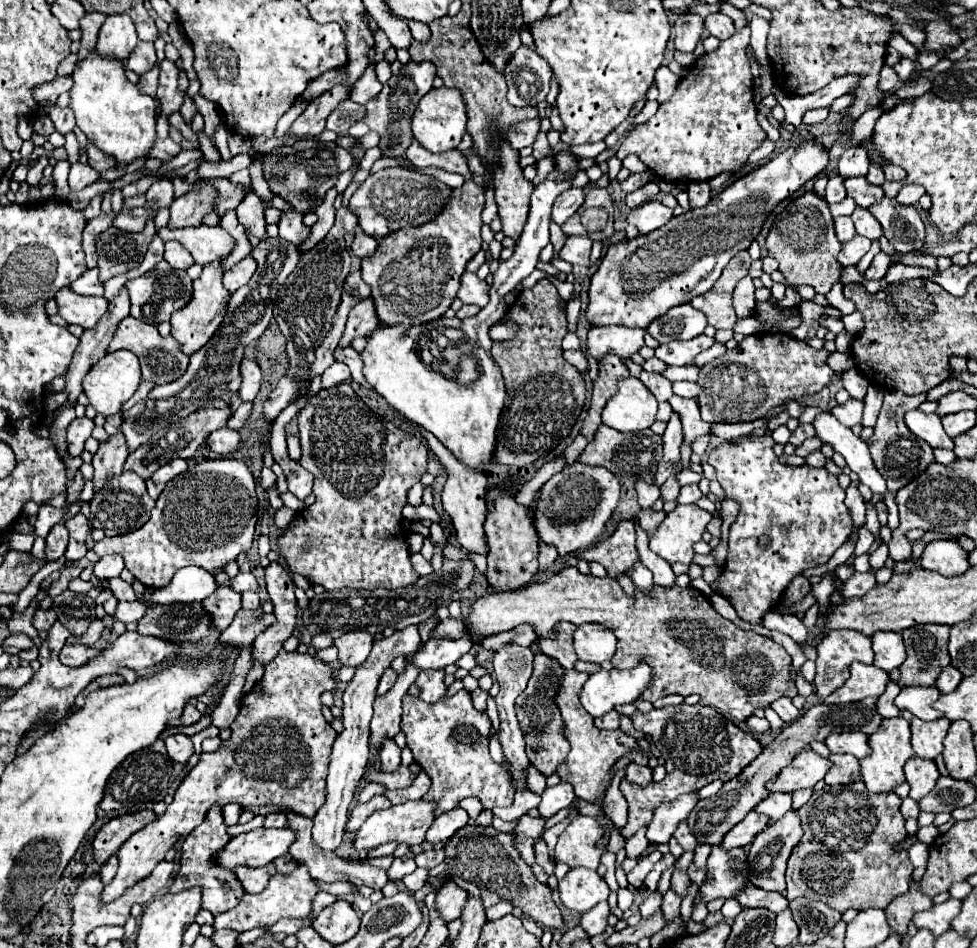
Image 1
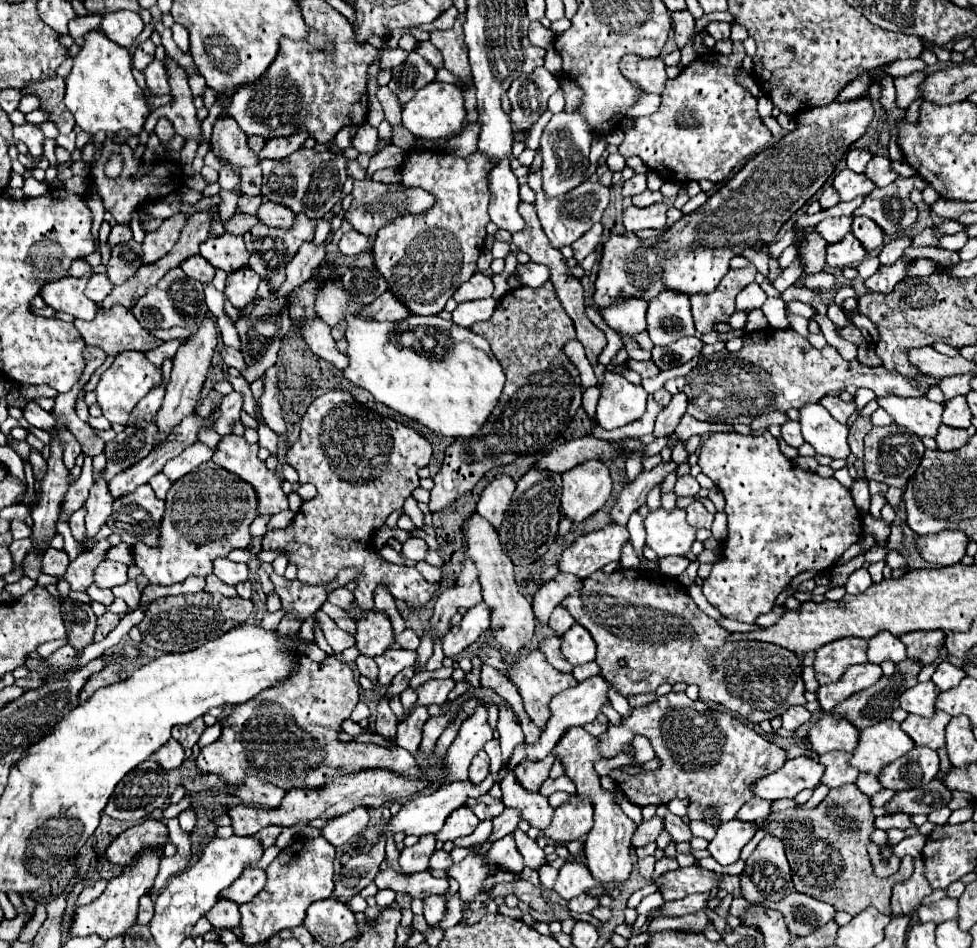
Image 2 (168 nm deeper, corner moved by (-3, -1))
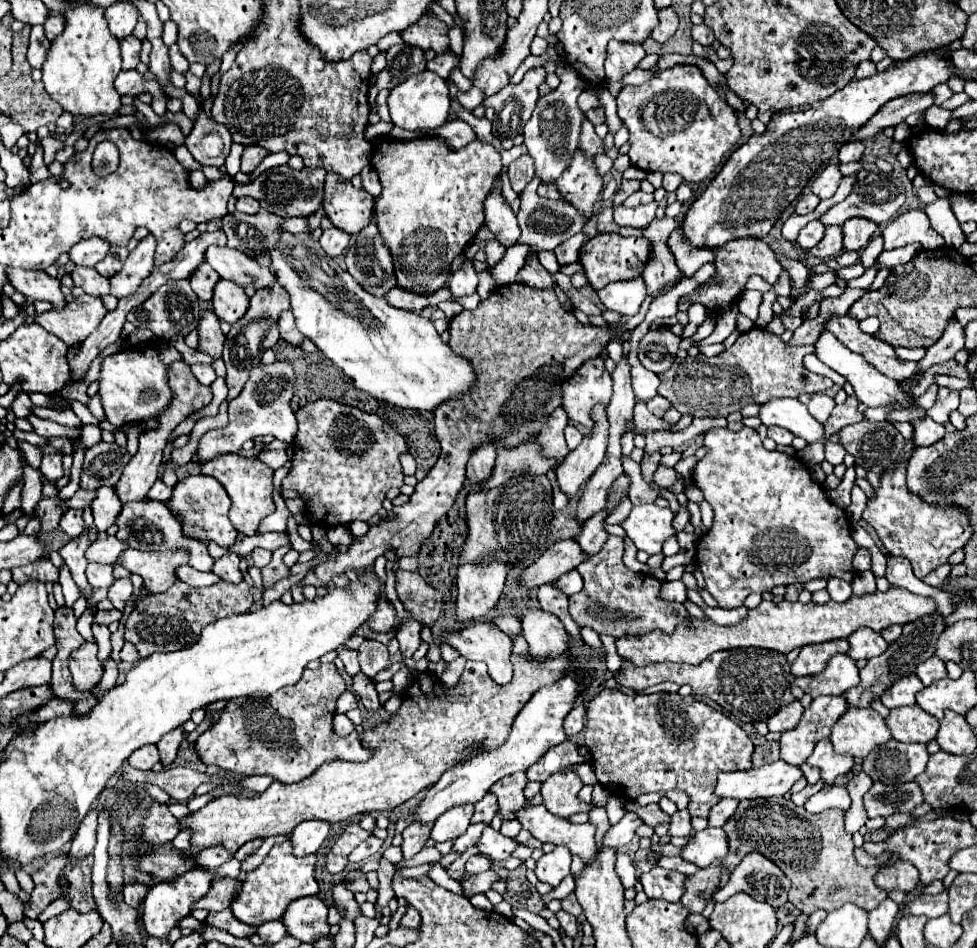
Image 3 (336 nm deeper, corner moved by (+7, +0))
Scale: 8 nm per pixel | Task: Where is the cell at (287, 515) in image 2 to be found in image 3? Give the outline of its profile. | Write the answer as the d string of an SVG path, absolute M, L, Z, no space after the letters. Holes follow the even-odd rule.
M227 554L223 558L219 558L213 566L213 572L225 580L225 582L231 582L231 584L239 584L243 580L243 574L239 570L240 558L239 554Z

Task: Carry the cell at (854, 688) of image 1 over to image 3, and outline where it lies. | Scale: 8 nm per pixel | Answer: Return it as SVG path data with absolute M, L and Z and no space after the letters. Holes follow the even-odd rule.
M837 654L835 658L831 658L831 664L827 664L827 670L823 670L823 674L795 678L795 684L803 688L803 692L811 694L811 698L817 698L821 694L839 696L845 690L859 686L859 682L859 668L847 654Z

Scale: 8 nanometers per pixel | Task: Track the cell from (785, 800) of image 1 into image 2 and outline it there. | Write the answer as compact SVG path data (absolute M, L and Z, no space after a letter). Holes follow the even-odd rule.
M751 797L751 799L737 811L737 819L755 823L755 821L765 819L765 815L769 815L769 811L771 811L771 801Z

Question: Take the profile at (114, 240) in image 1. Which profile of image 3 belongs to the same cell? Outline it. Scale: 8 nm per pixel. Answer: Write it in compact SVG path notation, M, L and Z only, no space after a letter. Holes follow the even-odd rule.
M111 246L107 256L99 264L95 264L95 270L101 276L111 278L113 274L117 274L123 268L123 262L127 260L127 254L129 254L129 250L125 246Z

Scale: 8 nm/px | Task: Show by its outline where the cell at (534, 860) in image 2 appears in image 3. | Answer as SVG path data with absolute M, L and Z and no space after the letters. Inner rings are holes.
M491 826L483 832L483 838L479 840L479 846L477 846L477 850L489 856L491 860L507 860L515 848L517 848L515 838L507 838L501 832L493 830Z

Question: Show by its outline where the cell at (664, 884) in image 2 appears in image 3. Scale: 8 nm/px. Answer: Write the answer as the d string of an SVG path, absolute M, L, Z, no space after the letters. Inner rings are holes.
M653 866L651 872L641 874L643 890L649 898L663 898L667 902L679 902L685 892L687 876L675 870L665 870L661 866Z

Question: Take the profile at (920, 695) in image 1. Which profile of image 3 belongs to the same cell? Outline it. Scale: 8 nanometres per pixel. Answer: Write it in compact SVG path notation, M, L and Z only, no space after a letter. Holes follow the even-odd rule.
M915 674L907 676L907 678L901 678L899 682L895 682L895 686L891 686L881 702L887 706L887 708L901 708L901 706L913 706L915 704L915 694L923 690L923 682L919 682L919 678Z

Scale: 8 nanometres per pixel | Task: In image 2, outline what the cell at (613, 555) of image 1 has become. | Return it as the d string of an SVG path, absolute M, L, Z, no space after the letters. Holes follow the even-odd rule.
M607 525L599 531L579 537L559 557L557 569L561 573L573 573L581 579L603 569L607 563L619 561L621 549L629 539L629 531L623 525Z

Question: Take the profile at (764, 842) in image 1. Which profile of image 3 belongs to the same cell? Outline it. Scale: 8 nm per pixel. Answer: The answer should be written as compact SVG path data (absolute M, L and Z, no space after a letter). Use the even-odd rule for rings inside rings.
M751 852L733 870L727 886L723 886L713 898L719 902L743 892L751 894L755 900L763 900L773 908L779 908L787 902L789 888L791 882L787 882L787 876L769 858L759 852Z

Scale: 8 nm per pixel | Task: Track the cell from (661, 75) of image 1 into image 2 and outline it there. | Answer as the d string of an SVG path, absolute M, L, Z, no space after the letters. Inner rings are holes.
M625 55L621 59L621 73L633 81L639 91L645 93L661 93L667 81L665 63L661 57L657 59L641 59L637 55Z

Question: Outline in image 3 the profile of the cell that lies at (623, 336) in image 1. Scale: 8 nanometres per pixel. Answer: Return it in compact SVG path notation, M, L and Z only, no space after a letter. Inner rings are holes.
M633 278L633 282L611 282L603 290L599 290L601 304L621 316L637 314L645 296L647 292L643 278Z

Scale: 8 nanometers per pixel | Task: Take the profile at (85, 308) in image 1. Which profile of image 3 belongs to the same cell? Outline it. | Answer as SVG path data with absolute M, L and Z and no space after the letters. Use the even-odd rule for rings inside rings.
M9 270L9 282L17 288L17 292L31 300L51 302L55 310L63 310L67 306L61 282L43 270Z

